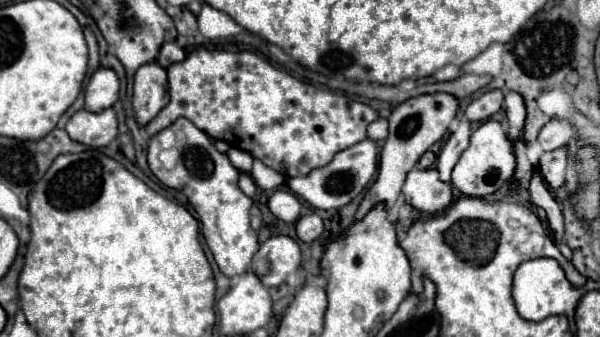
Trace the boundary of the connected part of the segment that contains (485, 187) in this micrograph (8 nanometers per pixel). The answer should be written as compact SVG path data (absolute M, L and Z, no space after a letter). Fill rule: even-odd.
M489 119L477 131L473 131L471 145L465 149L465 153L453 167L451 185L457 187L465 197L481 197L483 199L509 183L509 179L515 173L515 165L517 165L517 161L515 161L513 145L509 141L505 129L501 127L501 123Z

